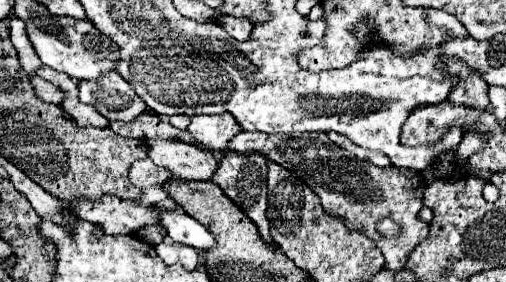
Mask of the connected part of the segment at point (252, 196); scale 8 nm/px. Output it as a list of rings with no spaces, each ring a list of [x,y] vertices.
[[[223,152],[221,162],[217,172],[211,178],[239,208],[243,208],[243,212],[257,224],[259,234],[263,236],[263,240],[271,242],[271,234],[269,234],[269,222],[265,218],[265,210],[267,210],[267,156],[259,154],[259,152],[247,152],[247,156],[237,154],[237,152]]]

